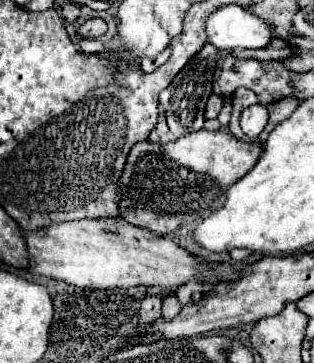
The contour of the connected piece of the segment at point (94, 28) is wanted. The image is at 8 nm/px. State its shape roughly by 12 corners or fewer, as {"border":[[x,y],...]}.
{"border":[[87,19],[77,27],[81,39],[99,39],[107,31],[103,19]]}

